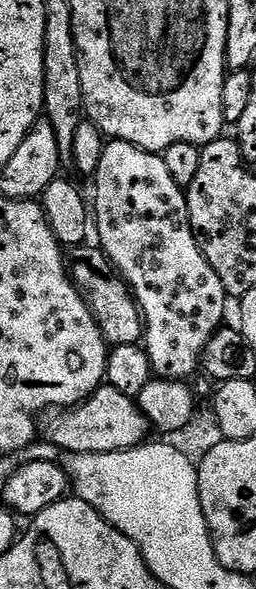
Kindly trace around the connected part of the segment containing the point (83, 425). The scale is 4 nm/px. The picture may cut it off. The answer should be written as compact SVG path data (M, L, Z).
M102 385L89 398L77 404L58 410L49 424L44 424L43 435L63 453L90 455L90 453L115 453L139 447L150 438L151 424L141 412L136 398L125 396L108 385Z

